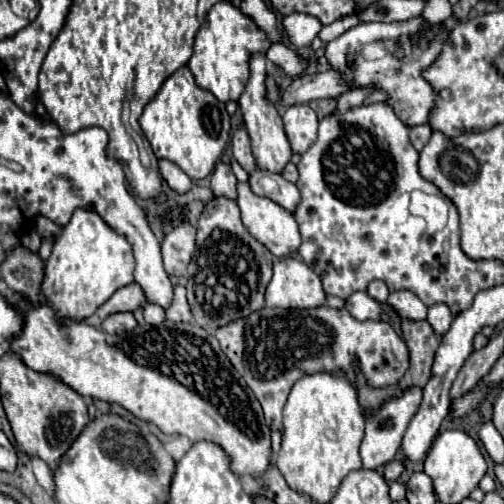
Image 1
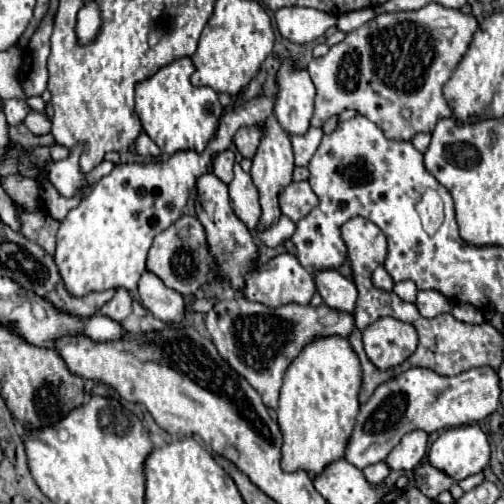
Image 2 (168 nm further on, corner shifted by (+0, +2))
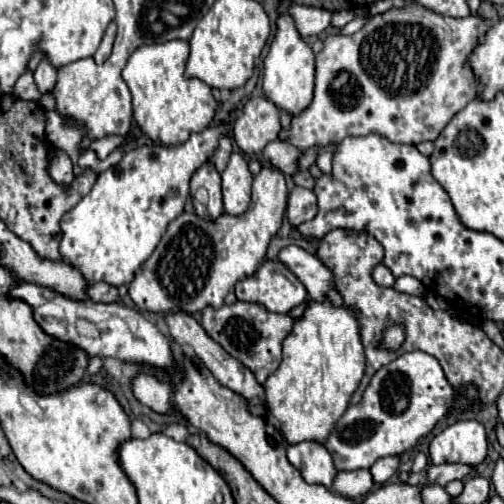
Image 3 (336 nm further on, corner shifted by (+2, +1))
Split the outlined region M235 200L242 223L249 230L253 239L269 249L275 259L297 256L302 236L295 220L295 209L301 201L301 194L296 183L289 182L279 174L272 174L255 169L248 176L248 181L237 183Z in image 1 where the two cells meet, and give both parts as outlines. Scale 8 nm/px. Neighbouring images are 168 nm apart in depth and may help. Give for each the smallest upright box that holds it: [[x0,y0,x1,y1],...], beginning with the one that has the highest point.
[[248,169,301,214],[235,181,302,259]]

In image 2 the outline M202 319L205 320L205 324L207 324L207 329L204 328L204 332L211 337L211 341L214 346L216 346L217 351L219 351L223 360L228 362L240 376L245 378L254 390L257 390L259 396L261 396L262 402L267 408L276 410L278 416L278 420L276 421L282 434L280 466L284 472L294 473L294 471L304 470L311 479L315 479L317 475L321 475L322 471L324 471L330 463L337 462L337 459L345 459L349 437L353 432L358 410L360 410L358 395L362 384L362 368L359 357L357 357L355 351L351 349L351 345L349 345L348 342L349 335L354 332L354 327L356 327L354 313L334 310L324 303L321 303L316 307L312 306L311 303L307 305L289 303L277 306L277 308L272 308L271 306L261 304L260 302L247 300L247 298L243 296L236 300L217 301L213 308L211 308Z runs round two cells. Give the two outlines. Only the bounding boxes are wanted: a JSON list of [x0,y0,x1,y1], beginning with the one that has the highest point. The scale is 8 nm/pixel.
[[202,296,356,409],[276,336,362,479]]

